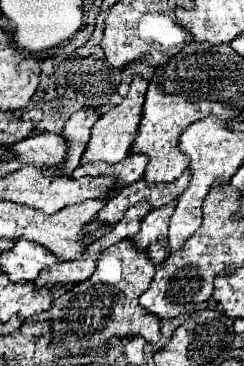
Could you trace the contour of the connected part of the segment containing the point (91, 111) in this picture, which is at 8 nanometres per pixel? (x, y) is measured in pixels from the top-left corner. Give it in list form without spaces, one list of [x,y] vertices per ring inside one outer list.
[[[83,108],[83,110],[77,110],[65,122],[63,136],[69,138],[69,142],[71,142],[71,154],[67,156],[67,162],[63,162],[63,174],[71,174],[79,166],[81,156],[83,156],[87,144],[89,144],[91,128],[93,128],[93,124],[99,118],[101,118],[99,110],[95,110],[95,108]]]

